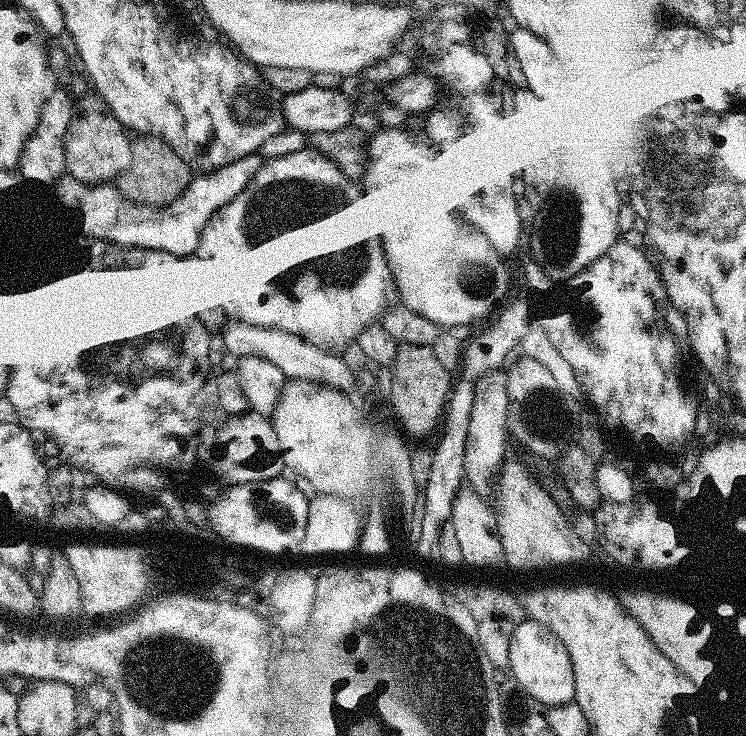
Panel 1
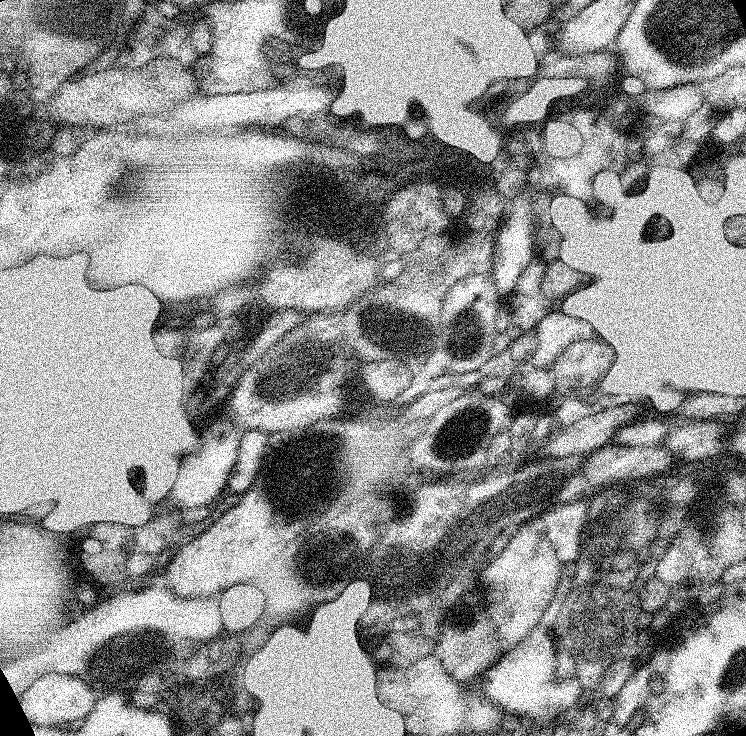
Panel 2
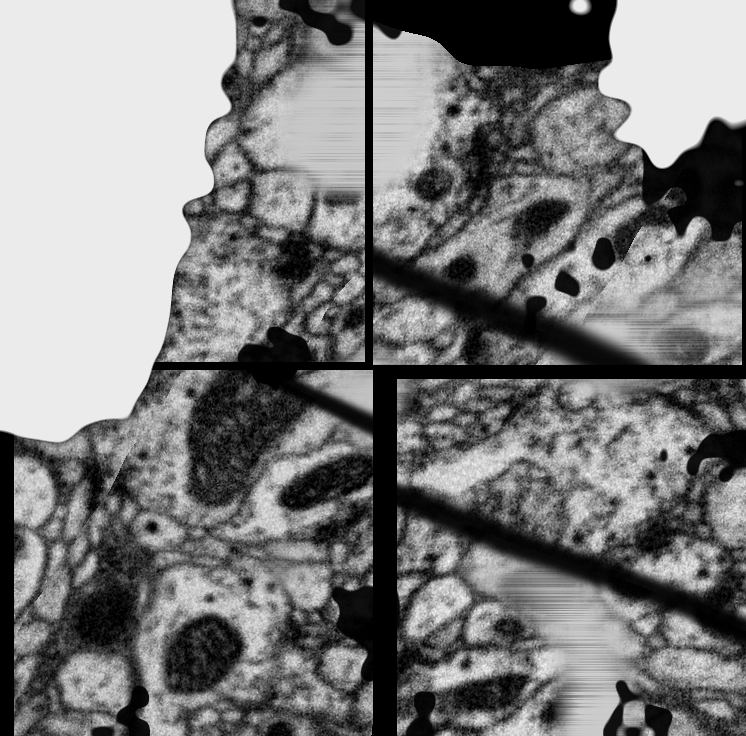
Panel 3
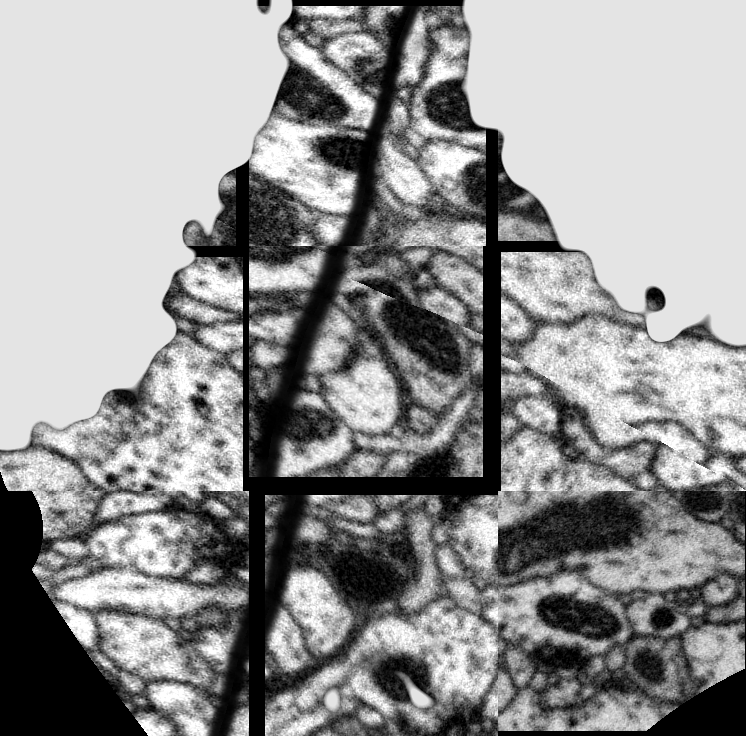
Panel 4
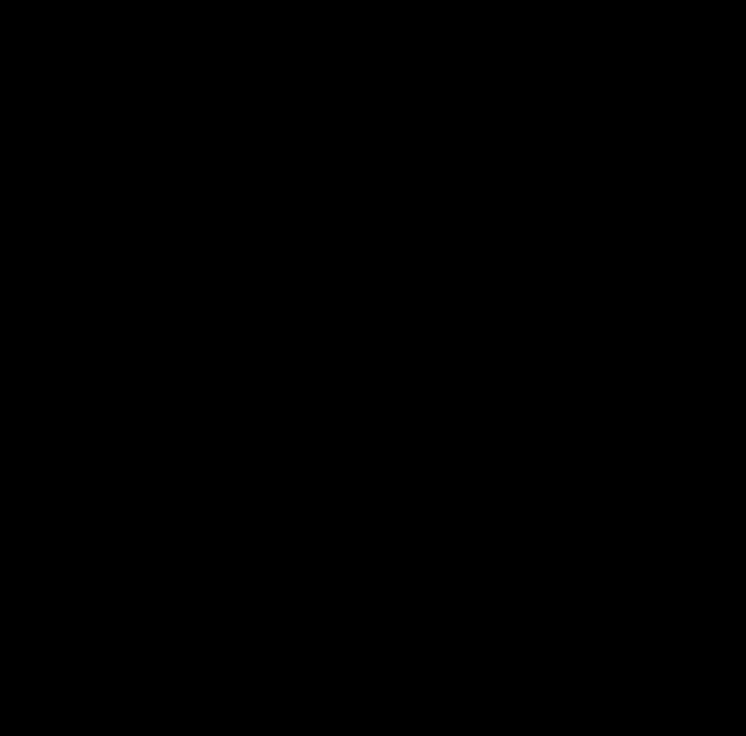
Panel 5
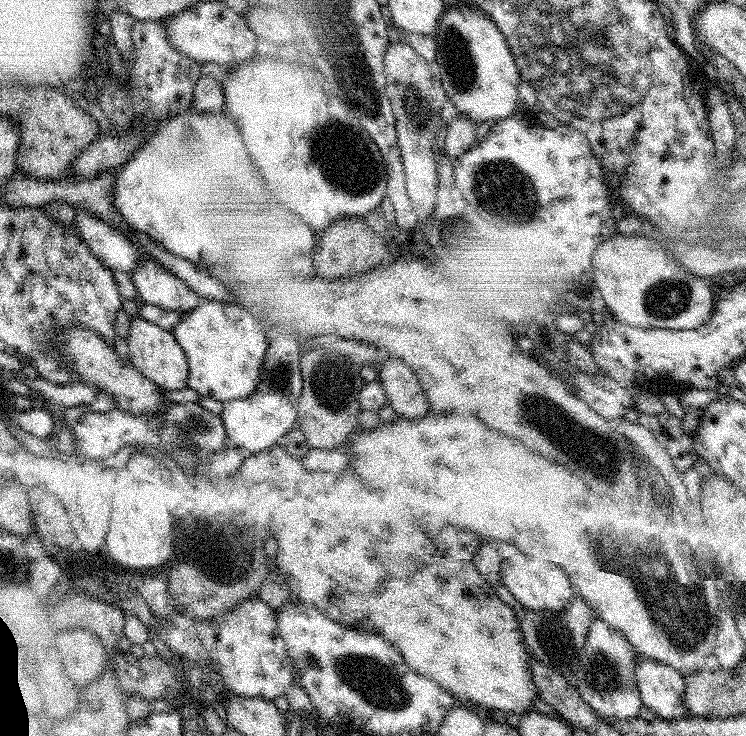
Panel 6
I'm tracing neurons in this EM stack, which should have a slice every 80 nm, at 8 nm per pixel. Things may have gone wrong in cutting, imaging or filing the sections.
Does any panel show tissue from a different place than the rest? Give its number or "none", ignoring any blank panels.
2

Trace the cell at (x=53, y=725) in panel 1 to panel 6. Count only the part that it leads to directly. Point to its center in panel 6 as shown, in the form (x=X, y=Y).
(x=82, y=655)

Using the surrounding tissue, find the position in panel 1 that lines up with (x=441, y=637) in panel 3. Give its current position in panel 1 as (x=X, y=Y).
(x=514, y=65)

